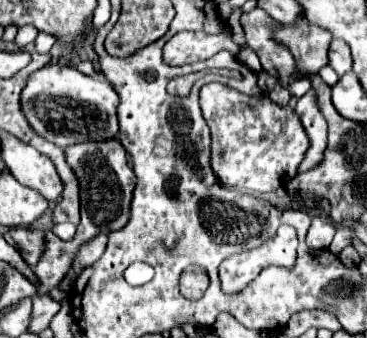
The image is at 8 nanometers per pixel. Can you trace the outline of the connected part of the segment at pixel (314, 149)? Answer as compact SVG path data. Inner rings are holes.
M306 93L304 97L300 97L298 105L296 105L296 113L302 119L302 125L310 137L310 149L298 169L298 173L310 171L314 165L318 165L318 161L322 161L324 157L324 149L326 149L326 119L320 113L318 105L316 105L316 93Z

